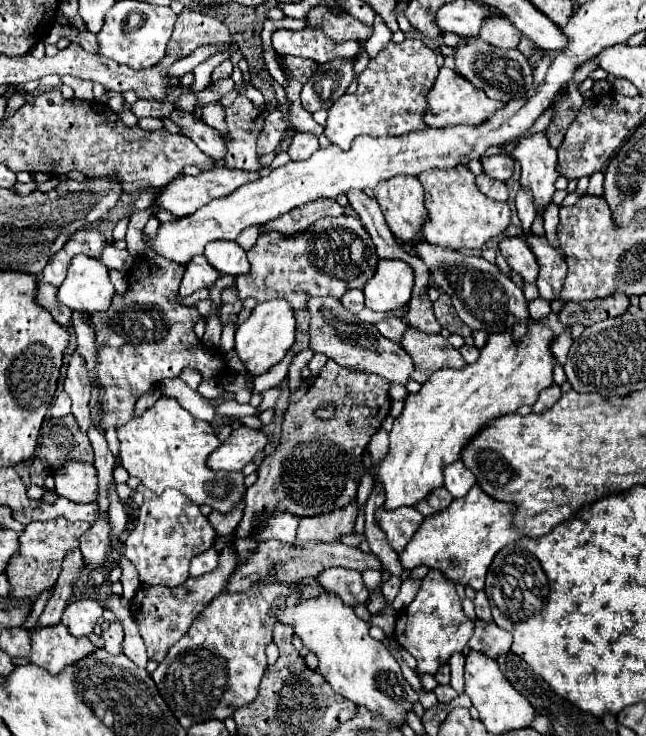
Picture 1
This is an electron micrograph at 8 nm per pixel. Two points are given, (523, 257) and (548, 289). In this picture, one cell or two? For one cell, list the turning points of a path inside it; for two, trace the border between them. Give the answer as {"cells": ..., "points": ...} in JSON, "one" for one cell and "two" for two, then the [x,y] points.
{"cells":"two","points":[[524,236],[526,243],[539,263],[539,275],[534,284]]}

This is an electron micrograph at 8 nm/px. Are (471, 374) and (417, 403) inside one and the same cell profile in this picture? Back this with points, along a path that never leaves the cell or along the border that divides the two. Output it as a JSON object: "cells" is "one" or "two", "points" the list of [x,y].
{"cells":"one","points":[[449,391]]}

